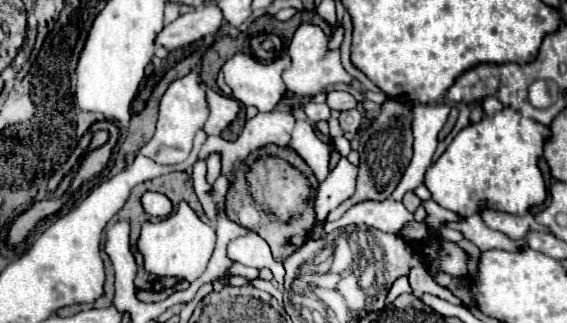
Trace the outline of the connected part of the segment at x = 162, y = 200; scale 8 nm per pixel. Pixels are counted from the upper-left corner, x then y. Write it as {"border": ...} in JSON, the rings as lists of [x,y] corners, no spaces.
{"border":[[[146,193],[142,197],[144,209],[158,209],[158,217],[168,217],[172,213],[172,201],[162,193]]]}

